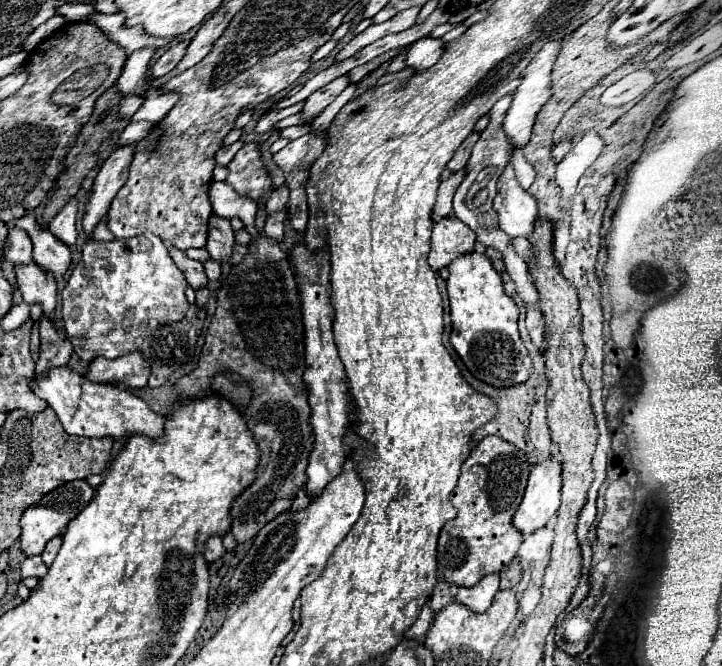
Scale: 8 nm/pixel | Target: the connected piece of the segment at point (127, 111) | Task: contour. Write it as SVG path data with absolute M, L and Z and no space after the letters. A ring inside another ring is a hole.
M126 96L126 98L122 100L122 106L120 106L120 112L122 112L120 116L122 116L122 118L124 118L124 116L130 118L130 116L140 108L140 104L142 104L142 100L140 100L138 96Z

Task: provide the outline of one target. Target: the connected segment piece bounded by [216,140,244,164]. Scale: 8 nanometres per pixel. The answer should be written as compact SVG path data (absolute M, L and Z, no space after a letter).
M238 140L238 142L230 144L230 146L222 146L222 148L216 152L216 164L228 164L242 146L244 146L242 140Z

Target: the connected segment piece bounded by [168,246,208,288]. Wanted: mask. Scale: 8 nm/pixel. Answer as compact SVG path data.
M168 246L168 252L170 252L170 258L174 260L174 264L184 272L184 276L186 276L186 280L188 280L188 284L190 284L192 288L202 288L202 286L206 286L208 278L206 278L206 274L204 274L202 262L188 258L186 252L182 252L182 250L174 248L174 246Z

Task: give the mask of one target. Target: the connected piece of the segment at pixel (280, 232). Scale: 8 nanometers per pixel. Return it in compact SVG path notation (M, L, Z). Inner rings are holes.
M286 208L270 214L270 216L266 218L264 232L266 232L270 238L276 238L278 242L282 242L282 236L284 236L284 220L286 220Z

